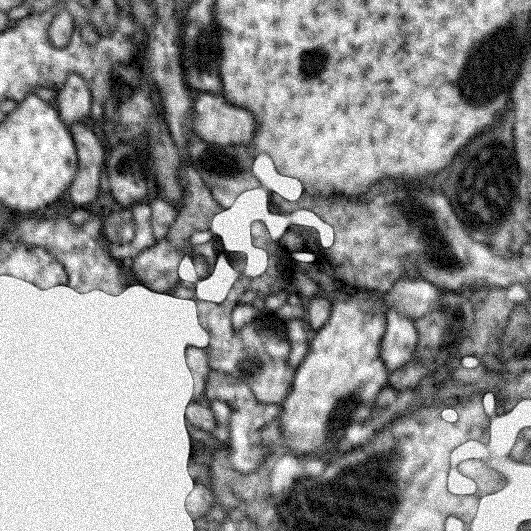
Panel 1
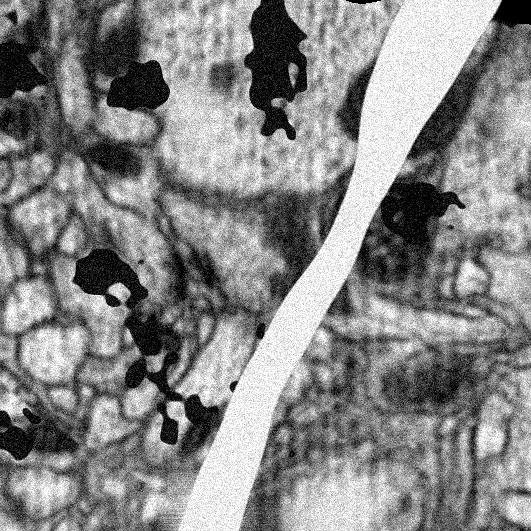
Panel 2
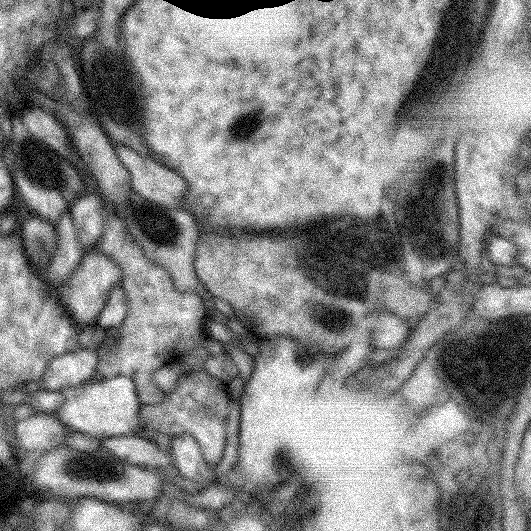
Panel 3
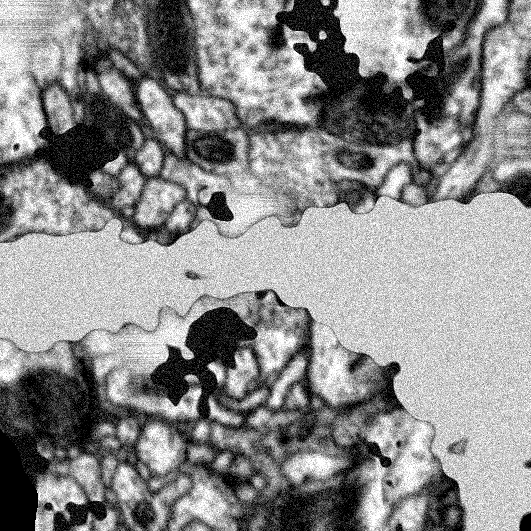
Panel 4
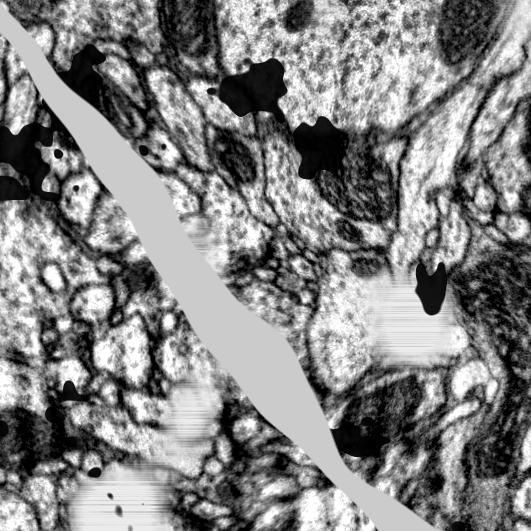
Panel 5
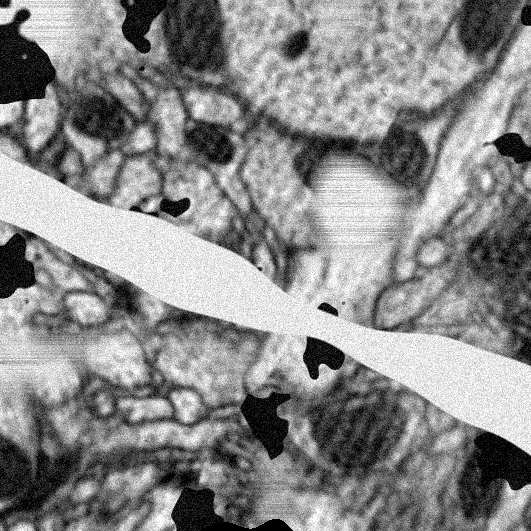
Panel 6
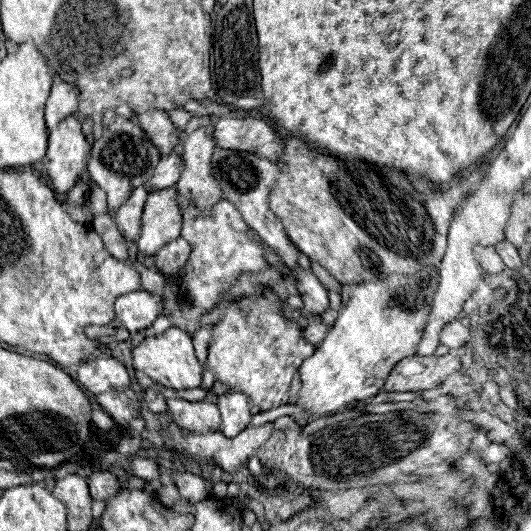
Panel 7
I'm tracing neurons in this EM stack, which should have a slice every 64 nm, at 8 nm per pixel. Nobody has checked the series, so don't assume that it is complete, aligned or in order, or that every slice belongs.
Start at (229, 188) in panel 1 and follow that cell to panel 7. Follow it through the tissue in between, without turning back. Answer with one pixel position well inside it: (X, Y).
(248, 179)

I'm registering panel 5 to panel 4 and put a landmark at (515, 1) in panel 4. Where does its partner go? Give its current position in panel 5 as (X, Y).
(530, 37)

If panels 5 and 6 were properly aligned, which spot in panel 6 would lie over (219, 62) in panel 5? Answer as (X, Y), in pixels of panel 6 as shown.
(217, 74)

